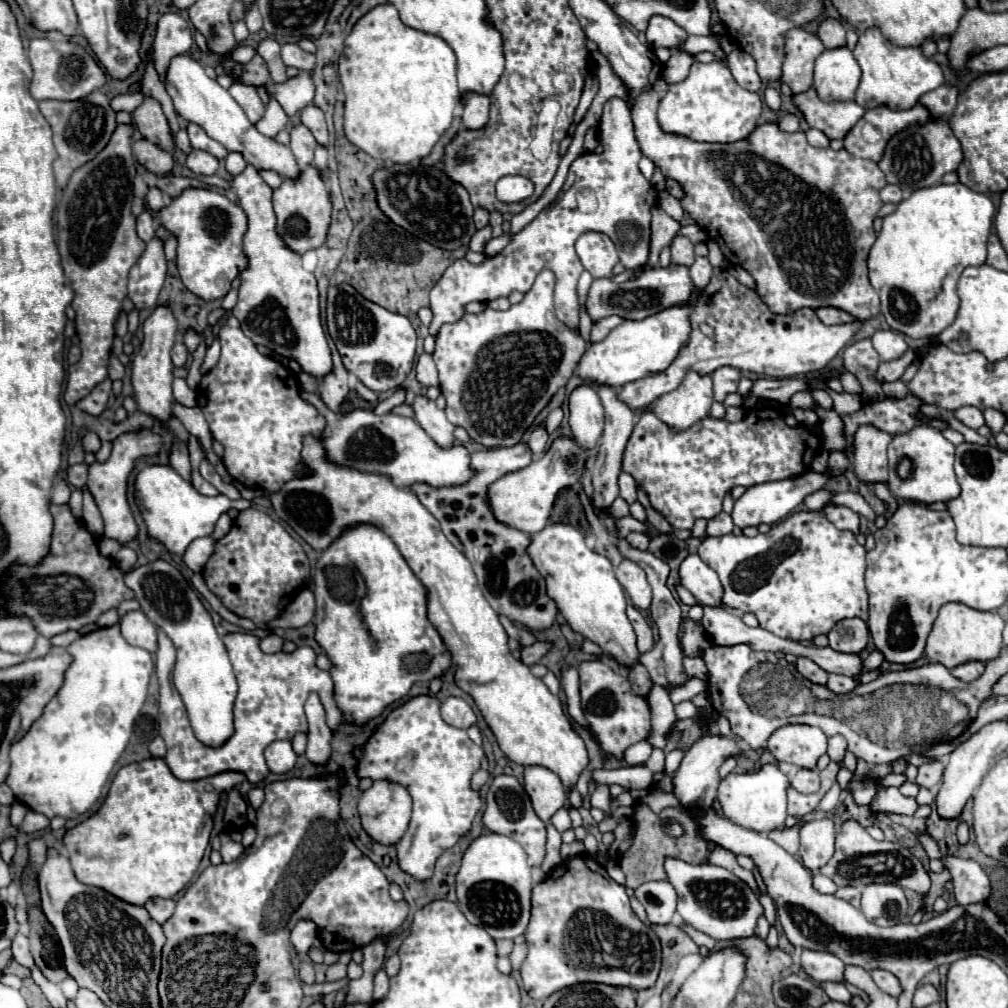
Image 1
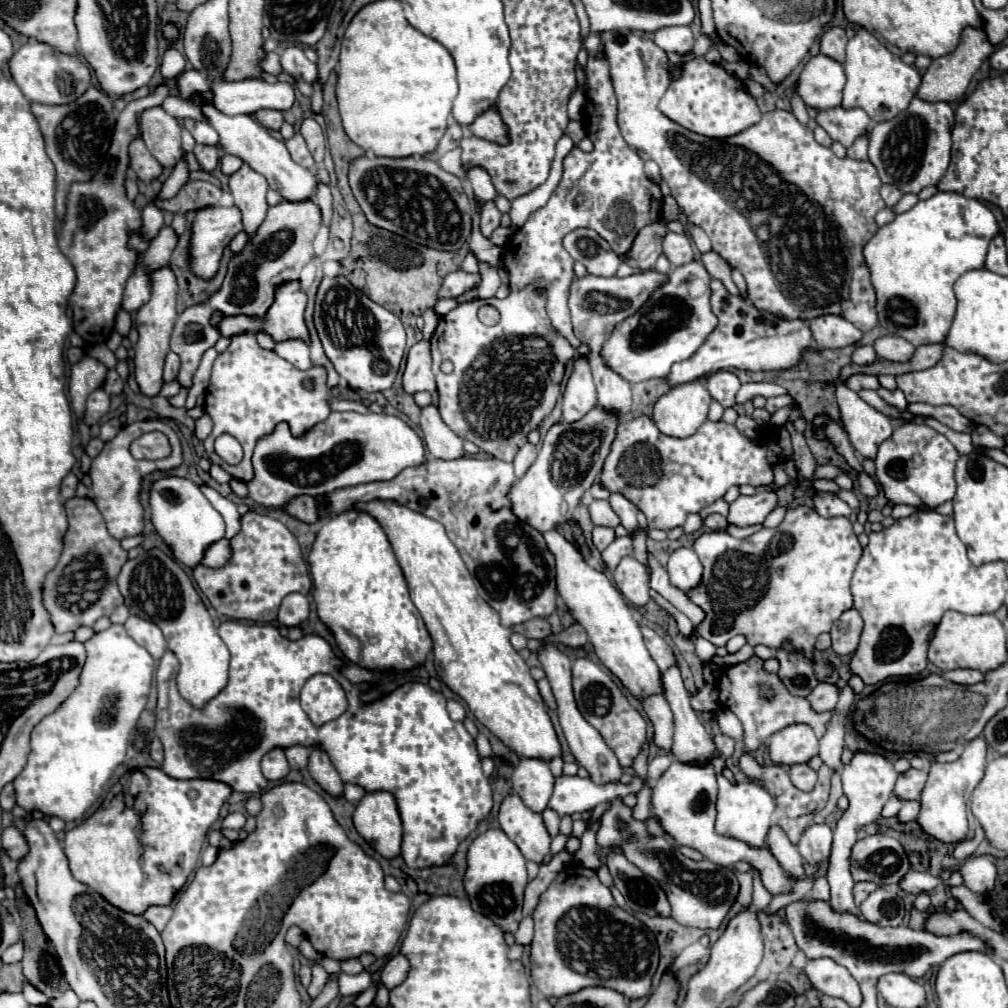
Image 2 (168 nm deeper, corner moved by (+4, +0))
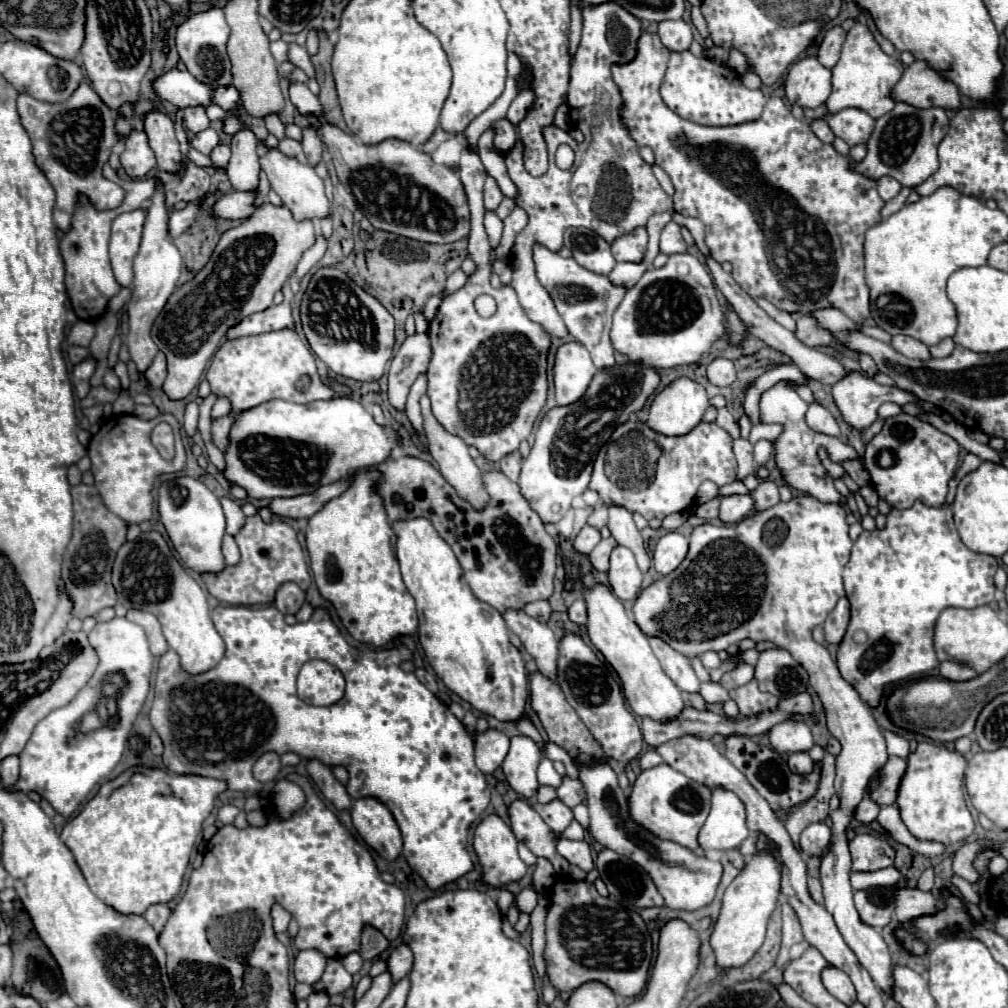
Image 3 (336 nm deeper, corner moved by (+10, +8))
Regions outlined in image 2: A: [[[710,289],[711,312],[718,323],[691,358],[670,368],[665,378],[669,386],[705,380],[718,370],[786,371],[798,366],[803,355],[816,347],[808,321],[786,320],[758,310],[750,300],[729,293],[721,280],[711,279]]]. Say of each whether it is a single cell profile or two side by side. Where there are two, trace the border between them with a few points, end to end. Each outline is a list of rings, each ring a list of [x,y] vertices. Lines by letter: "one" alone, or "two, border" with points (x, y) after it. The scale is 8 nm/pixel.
A: one

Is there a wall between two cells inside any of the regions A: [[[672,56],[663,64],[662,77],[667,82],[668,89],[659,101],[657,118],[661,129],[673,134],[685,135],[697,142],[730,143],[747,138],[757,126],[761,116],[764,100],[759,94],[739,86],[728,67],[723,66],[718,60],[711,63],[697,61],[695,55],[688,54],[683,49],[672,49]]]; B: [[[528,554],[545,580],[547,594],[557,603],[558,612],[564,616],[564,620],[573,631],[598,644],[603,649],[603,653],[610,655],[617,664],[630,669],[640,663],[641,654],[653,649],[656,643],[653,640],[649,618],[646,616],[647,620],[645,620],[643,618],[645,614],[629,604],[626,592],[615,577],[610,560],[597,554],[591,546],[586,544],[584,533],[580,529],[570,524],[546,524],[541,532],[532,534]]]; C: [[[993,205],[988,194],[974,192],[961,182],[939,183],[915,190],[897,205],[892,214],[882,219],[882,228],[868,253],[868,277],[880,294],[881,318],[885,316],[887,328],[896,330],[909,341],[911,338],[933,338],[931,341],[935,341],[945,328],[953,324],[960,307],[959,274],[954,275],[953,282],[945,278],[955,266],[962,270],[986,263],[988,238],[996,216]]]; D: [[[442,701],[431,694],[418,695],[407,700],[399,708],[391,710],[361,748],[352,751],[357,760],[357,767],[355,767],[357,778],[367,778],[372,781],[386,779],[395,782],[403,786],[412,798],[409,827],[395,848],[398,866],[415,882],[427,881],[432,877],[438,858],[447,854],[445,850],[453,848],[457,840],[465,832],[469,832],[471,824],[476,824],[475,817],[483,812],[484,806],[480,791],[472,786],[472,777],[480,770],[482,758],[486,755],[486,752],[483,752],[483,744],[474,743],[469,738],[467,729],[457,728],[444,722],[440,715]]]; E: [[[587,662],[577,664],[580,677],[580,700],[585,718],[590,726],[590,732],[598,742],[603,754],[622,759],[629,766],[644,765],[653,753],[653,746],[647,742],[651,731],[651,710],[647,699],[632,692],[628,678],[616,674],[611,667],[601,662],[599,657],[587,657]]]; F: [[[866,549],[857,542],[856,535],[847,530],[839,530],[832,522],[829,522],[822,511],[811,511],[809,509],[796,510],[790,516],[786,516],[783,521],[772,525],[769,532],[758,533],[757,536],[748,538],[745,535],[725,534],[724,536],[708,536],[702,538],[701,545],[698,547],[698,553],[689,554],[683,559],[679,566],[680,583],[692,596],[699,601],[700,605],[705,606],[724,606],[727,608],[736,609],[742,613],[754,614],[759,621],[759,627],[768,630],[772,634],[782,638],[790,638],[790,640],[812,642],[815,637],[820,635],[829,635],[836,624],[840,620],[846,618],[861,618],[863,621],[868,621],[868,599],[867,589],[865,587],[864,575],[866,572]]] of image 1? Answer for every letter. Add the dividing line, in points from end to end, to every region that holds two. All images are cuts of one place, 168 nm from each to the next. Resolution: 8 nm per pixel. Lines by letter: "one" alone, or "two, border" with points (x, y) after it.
A: two, border (696, 60), (690, 66), (684, 79), (668, 85)
B: two, border (629, 604), (625, 612), (634, 630), (636, 648), (641, 653)
C: one
D: one
E: two, border (646, 739), (636, 741), (630, 745), (623, 752), (622, 759)
F: two, border (698, 553), (717, 574), (722, 588), (722, 604)

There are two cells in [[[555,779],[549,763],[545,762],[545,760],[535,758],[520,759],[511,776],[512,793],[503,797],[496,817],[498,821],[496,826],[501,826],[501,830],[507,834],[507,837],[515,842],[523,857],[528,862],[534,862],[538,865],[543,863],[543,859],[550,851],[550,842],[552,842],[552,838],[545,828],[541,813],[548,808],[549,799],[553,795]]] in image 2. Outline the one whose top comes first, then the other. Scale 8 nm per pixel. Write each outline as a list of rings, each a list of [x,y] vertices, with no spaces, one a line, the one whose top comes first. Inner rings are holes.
[[[523,758],[512,772],[512,793],[517,794],[532,812],[541,814],[548,808],[555,779],[545,760]]]
[[[517,794],[503,797],[497,814],[497,827],[519,847],[528,862],[541,865],[549,853],[551,836],[547,833],[541,814],[532,812]]]

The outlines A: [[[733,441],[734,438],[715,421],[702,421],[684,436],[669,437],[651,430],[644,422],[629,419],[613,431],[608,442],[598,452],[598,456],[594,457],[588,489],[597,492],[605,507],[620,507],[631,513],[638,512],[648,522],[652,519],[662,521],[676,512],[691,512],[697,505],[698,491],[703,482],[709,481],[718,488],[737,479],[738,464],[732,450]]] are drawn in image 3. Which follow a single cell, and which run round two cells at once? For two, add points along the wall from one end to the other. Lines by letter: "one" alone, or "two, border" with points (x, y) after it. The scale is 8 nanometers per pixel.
A: one

